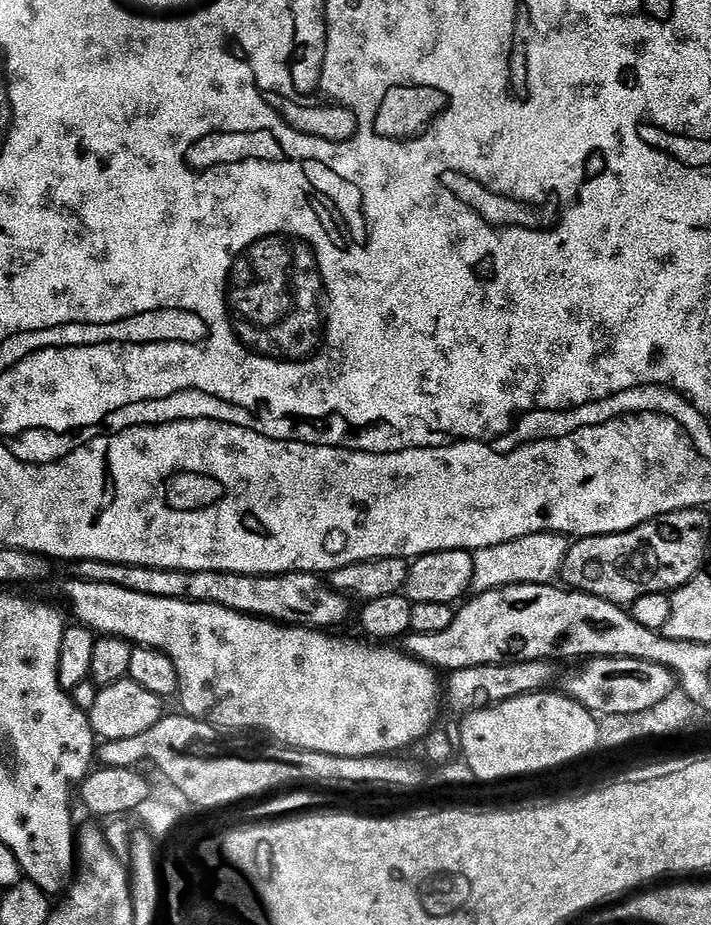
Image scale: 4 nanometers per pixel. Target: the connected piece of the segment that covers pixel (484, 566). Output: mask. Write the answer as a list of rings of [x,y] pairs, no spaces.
[[[539,532],[523,536],[498,546],[479,549],[474,555],[474,578],[471,591],[479,594],[491,588],[505,588],[515,584],[551,584],[570,560],[569,537],[558,532]]]

